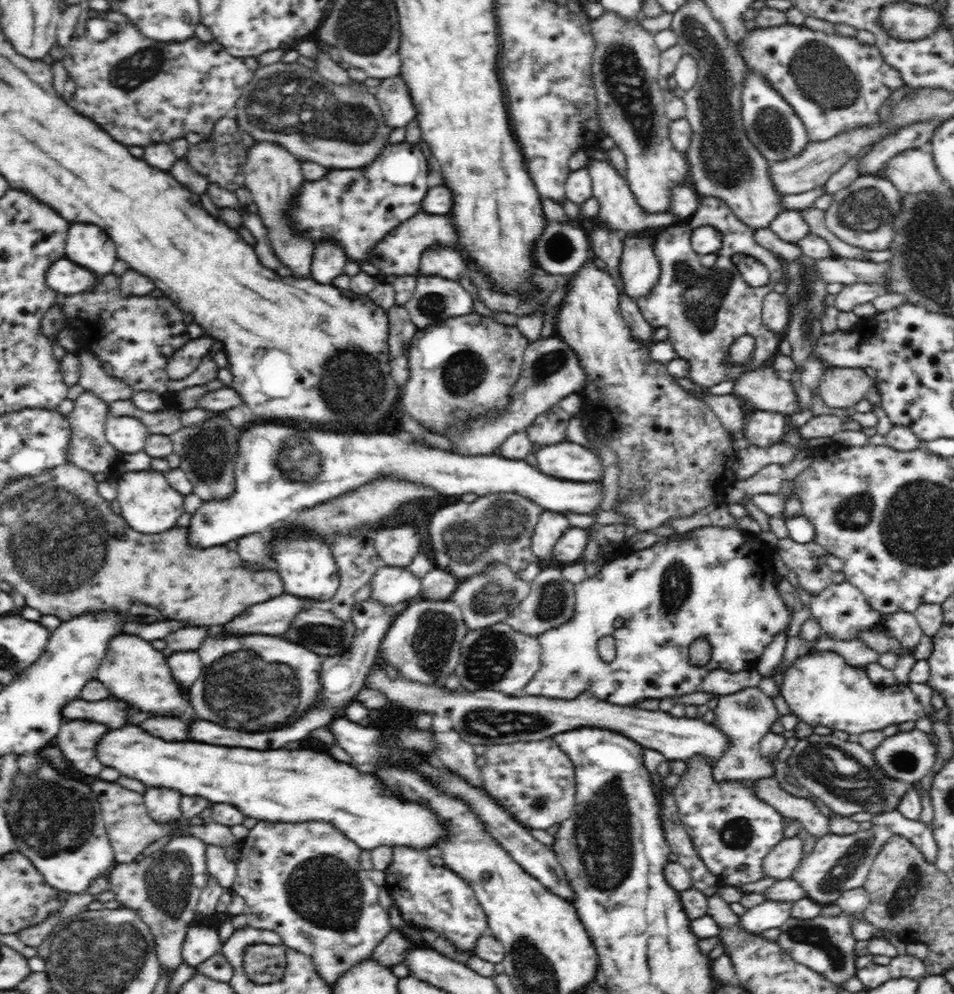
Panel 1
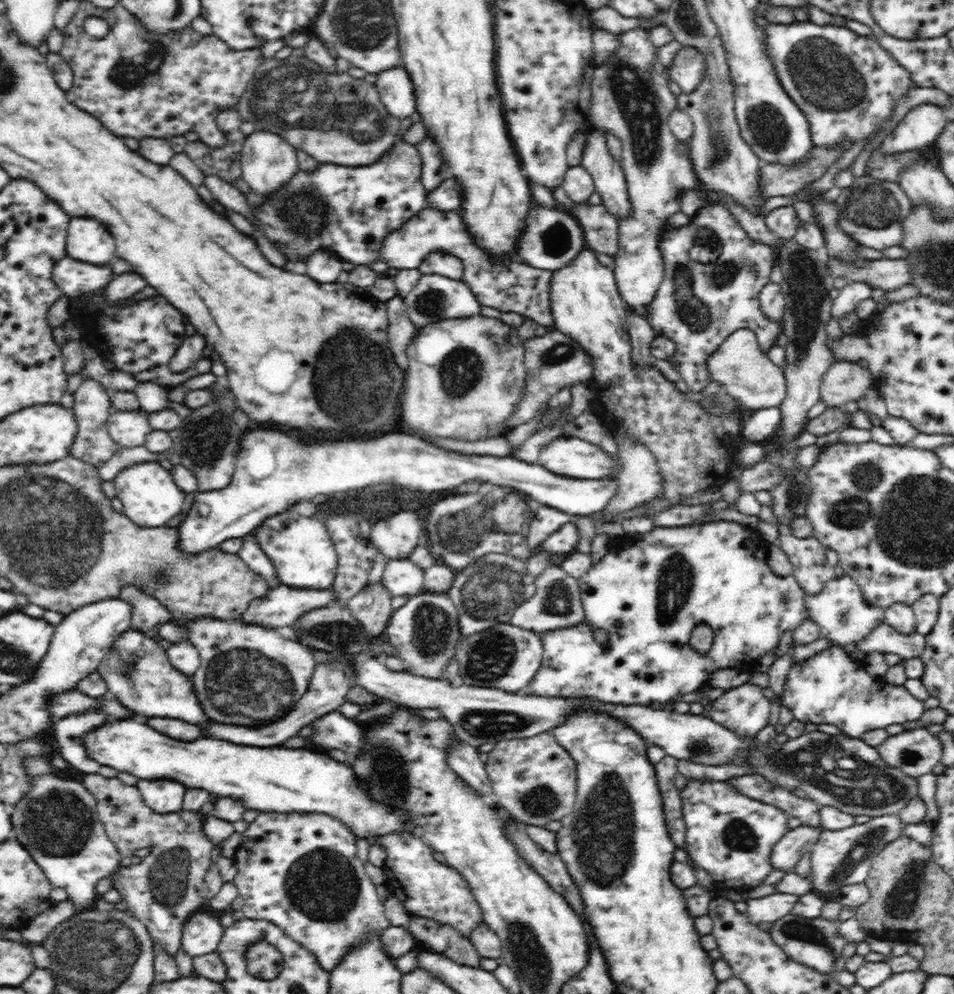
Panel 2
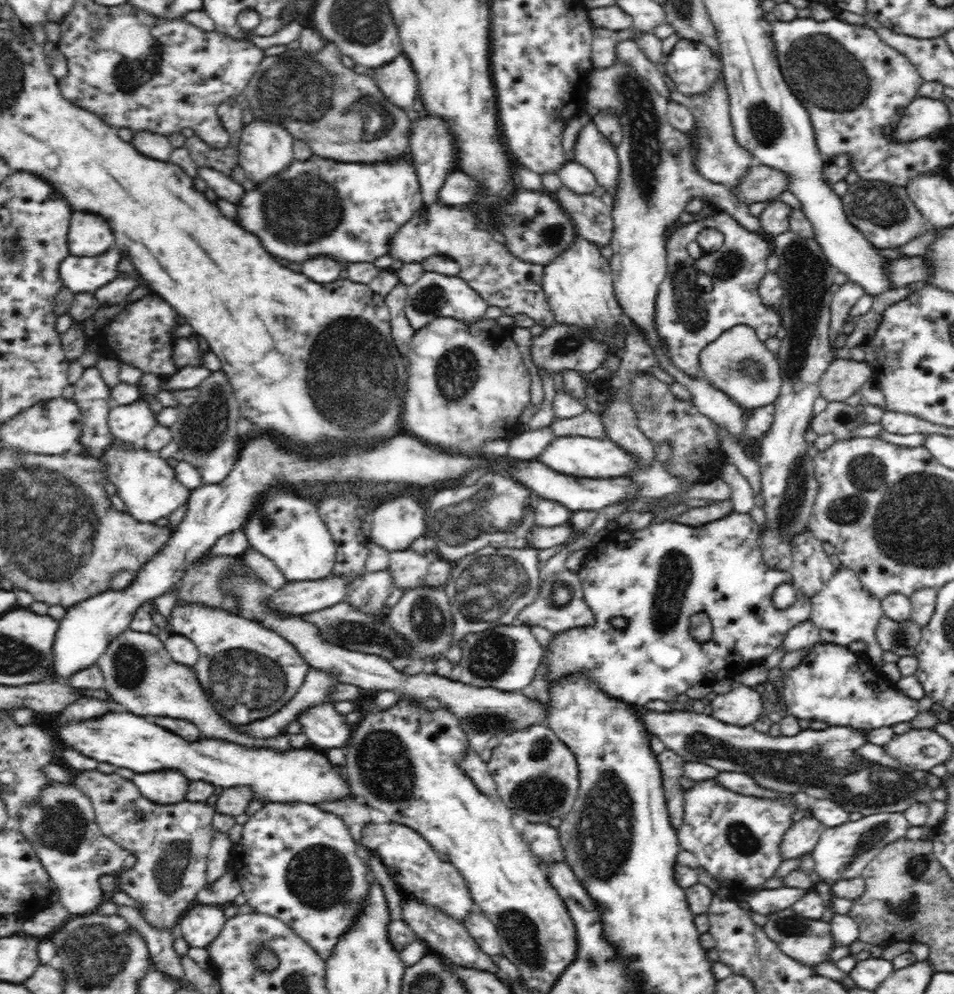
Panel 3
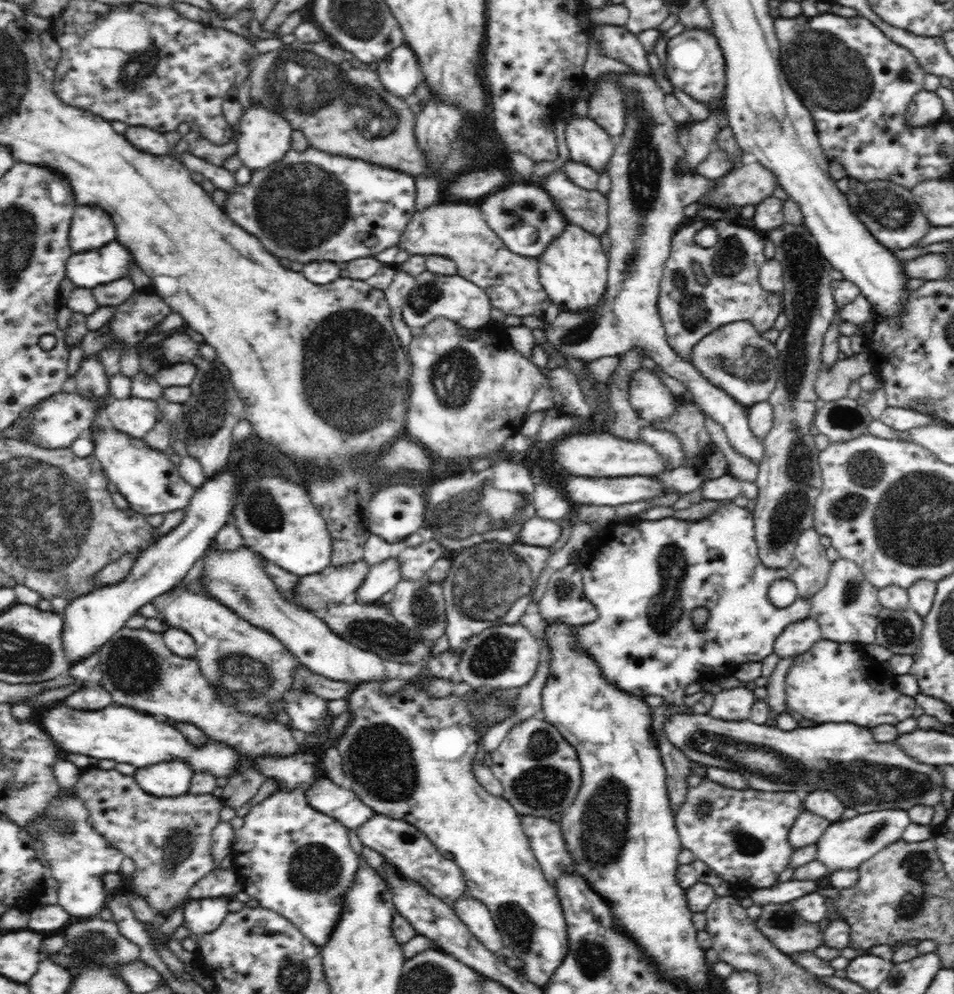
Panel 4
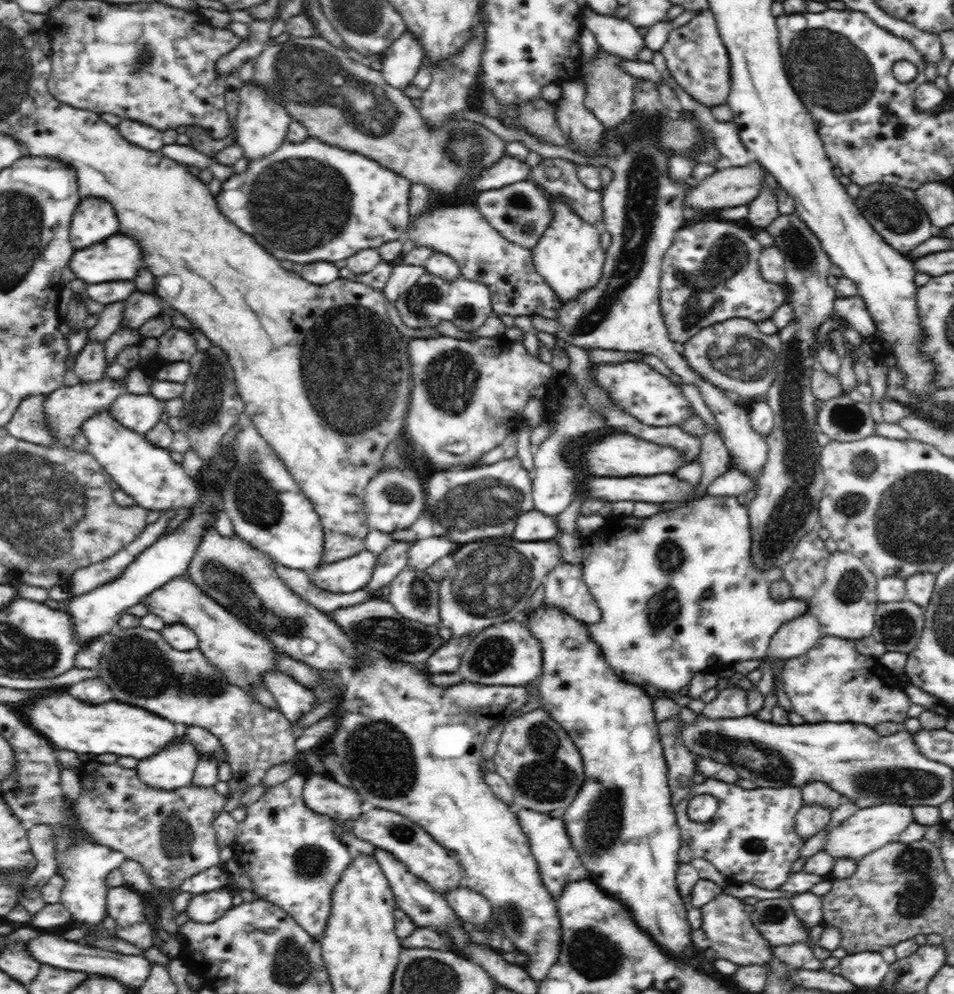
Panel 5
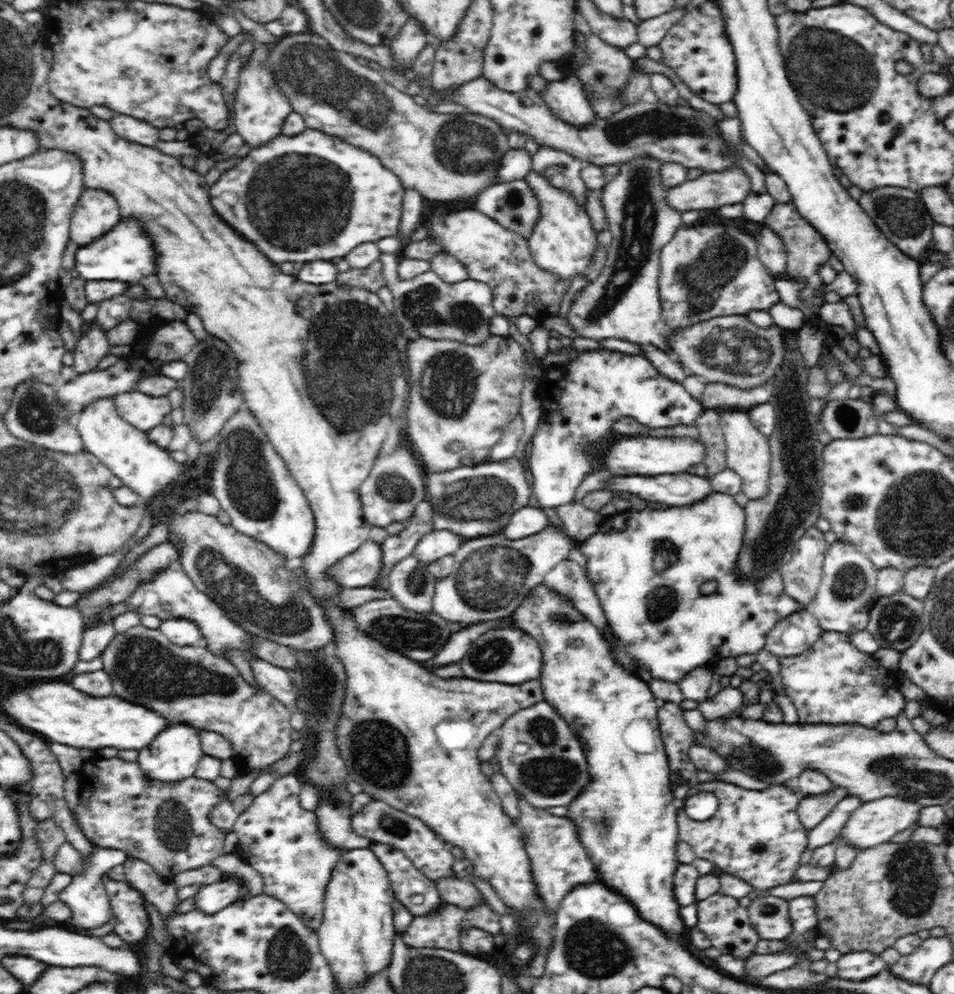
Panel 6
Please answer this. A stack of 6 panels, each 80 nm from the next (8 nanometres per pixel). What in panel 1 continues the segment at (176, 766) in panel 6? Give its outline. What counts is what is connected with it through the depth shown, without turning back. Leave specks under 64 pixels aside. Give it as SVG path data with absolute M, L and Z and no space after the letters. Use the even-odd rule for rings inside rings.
M147 788L143 799L149 815L158 822L173 822L181 817L181 798L171 788Z

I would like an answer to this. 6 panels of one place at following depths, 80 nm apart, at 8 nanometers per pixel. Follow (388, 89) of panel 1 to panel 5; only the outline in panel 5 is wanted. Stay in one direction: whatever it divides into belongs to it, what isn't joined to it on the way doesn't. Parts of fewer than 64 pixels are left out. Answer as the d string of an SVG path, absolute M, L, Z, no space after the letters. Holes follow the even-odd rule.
M409 30L394 41L395 44L383 53L383 67L380 70L388 84L403 91L406 86L410 86L416 72L420 70L419 66L425 58L424 49Z

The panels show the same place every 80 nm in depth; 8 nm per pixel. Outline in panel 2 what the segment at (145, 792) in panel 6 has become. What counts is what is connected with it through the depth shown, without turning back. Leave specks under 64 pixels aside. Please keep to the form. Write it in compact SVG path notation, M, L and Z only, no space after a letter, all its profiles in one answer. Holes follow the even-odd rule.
M98 773L85 774L82 778L84 787L94 795L98 817L104 825L108 838L113 841L121 856L128 859L136 850L151 846L153 851L141 858L138 864L124 863L118 872L112 874L114 889L120 892L122 901L128 905L128 909L134 913L146 925L151 938L156 945L160 945L162 951L170 956L176 956L181 948L184 922L190 919L192 914L202 909L204 893L204 880L211 862L211 848L214 846L211 840L202 832L205 814L199 810L183 810L158 814L149 806L146 806L143 796L137 786L125 785L117 777L104 778Z

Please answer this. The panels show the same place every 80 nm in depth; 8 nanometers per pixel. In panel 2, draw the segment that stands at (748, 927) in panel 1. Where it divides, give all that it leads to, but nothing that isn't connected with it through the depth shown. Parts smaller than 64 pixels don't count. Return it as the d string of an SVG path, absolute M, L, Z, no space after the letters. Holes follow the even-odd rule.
M775 893L760 899L747 899L747 916L752 924L776 923L794 909L800 897Z

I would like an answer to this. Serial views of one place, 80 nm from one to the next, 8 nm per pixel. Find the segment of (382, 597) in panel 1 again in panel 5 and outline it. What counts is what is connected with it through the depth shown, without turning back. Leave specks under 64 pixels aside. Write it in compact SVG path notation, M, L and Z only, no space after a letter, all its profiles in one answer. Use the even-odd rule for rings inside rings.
M434 536L412 544L407 552L407 566L418 570L427 570L437 560L449 556L456 551L456 544L452 544L446 537Z

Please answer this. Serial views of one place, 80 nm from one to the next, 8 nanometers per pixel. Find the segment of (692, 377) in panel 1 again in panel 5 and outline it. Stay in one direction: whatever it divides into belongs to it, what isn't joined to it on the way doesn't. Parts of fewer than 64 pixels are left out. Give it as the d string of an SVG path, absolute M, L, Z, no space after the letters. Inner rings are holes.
M726 220L698 221L677 230L673 243L661 260L659 303L670 340L678 345L686 344L690 336L694 336L702 328L734 317L746 317L756 324L760 320L772 318L772 313L786 304L788 299L784 286L777 289L761 276L759 260L762 248L753 228L740 227Z

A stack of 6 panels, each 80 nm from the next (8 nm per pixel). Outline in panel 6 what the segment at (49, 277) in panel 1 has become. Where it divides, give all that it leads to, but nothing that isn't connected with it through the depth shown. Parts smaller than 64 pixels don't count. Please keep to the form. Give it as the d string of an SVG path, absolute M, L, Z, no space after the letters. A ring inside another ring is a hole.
M120 218L120 222L90 244L79 247L75 254L76 272L84 280L121 280L138 283L144 276L156 274L156 256L141 222L135 218Z

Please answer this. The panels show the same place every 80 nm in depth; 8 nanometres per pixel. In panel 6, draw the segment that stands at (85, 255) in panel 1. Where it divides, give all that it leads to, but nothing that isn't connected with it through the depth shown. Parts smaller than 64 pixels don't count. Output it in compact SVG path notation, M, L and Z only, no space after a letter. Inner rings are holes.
M84 189L70 220L69 238L80 247L94 242L120 222L116 199L106 191Z

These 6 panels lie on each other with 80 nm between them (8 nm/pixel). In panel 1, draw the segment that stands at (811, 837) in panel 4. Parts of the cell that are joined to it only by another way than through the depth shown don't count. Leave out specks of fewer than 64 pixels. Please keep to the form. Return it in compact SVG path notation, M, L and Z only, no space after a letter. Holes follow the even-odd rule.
M797 834L791 838L783 838L762 861L764 877L776 879L776 881L788 879L798 868L802 858L804 858L802 839Z

